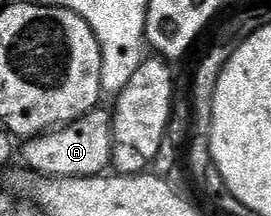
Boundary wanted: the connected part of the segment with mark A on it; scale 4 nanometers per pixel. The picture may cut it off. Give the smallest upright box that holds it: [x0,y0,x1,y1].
[18,108,112,178]

